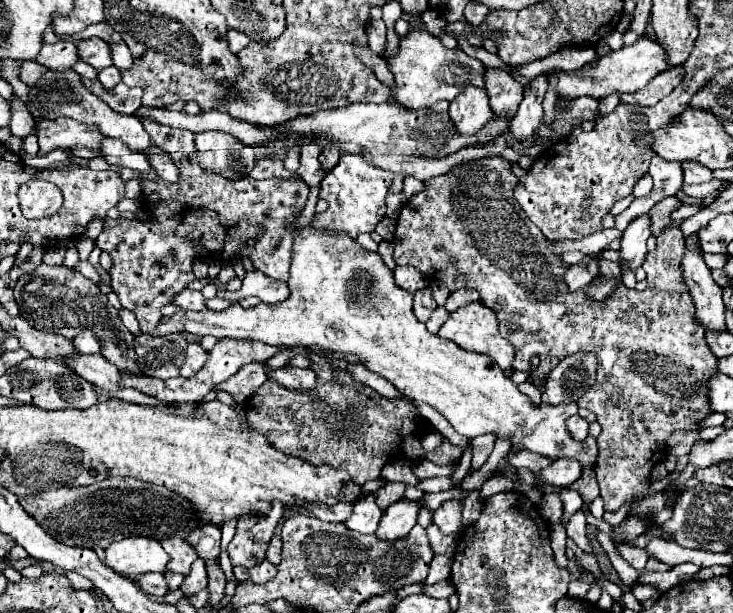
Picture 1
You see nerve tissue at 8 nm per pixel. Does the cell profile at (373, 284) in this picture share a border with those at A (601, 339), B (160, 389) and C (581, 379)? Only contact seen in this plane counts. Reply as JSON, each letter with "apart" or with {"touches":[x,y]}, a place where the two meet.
{"A":{"touches":[598,452]},"B":{"touches":[257,340]},"C":{"touches":[559,403]}}

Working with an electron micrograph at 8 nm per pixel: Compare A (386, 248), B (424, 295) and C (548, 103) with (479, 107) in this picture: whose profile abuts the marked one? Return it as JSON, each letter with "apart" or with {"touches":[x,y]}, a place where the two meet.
{"A":"apart","B":"apart","C":"apart"}

